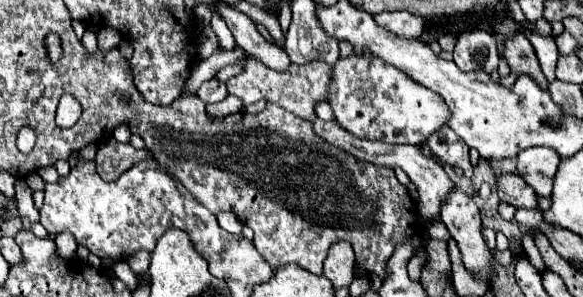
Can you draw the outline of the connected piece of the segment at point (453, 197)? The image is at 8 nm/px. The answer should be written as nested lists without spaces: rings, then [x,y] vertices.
[[[452,189],[440,207],[440,221],[448,227],[450,235],[456,239],[466,267],[482,279],[494,279],[490,263],[494,261],[494,251],[490,251],[482,239],[480,213],[476,203],[460,189]]]

